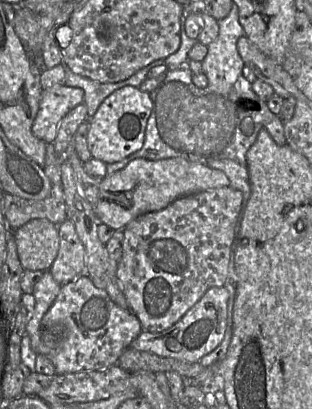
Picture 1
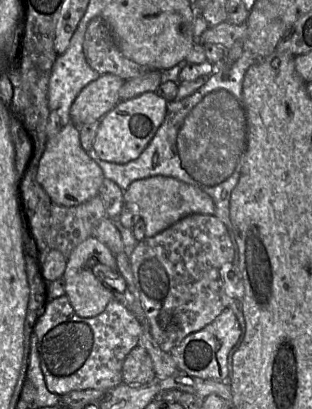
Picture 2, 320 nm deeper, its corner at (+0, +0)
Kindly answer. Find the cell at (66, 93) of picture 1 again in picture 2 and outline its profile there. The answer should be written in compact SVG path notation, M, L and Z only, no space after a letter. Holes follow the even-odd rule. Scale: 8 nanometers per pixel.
M102 74L87 84L71 105L71 123L79 127L100 121L120 102L118 92L123 84L123 79L112 74Z

